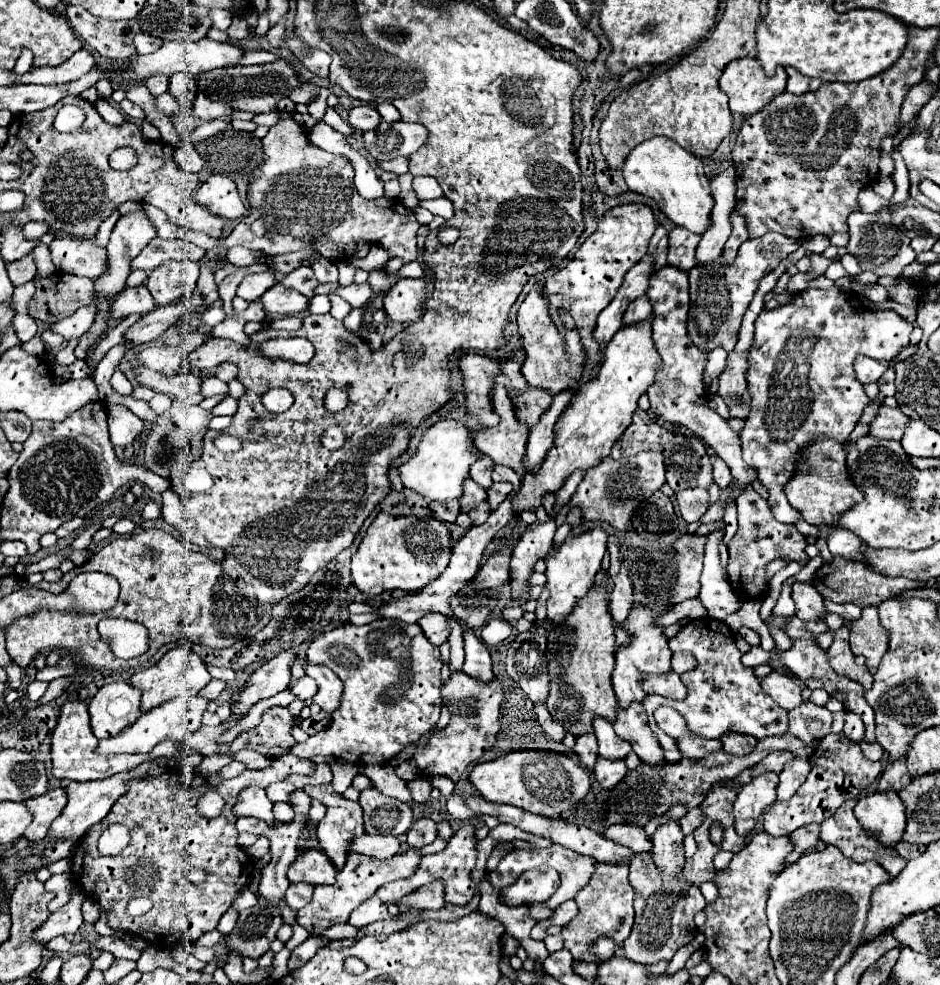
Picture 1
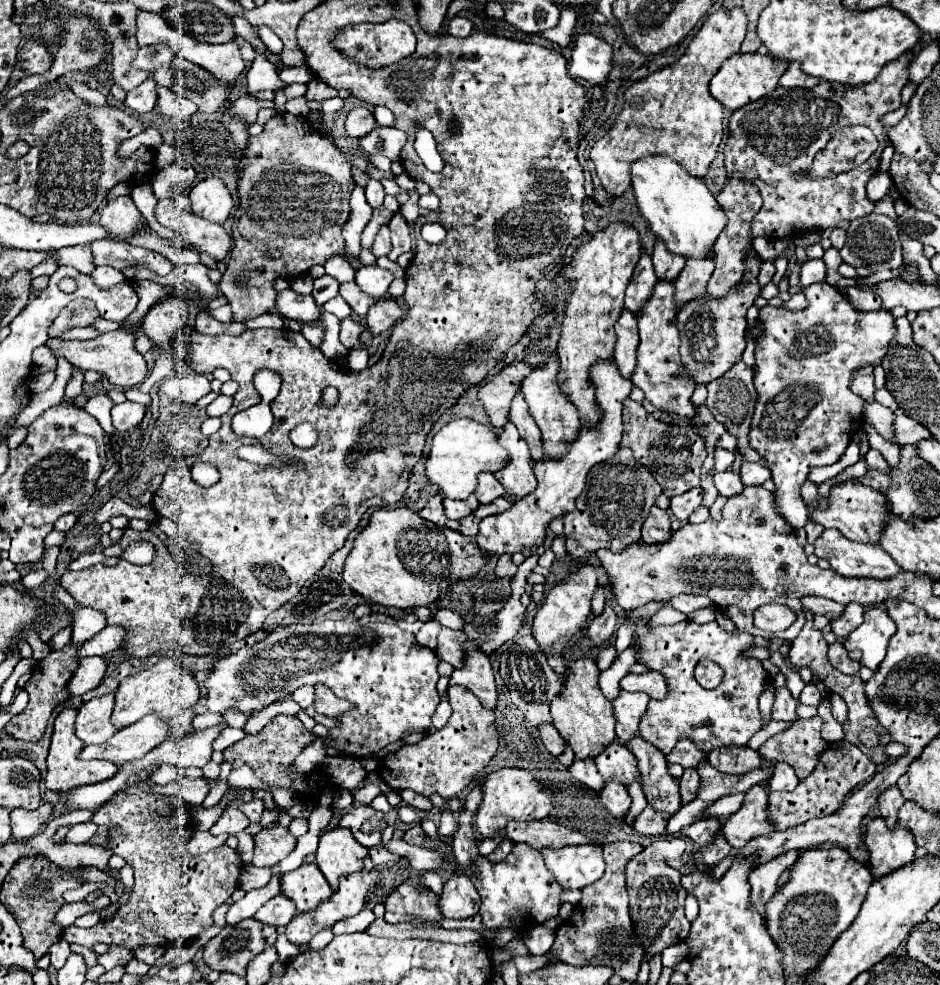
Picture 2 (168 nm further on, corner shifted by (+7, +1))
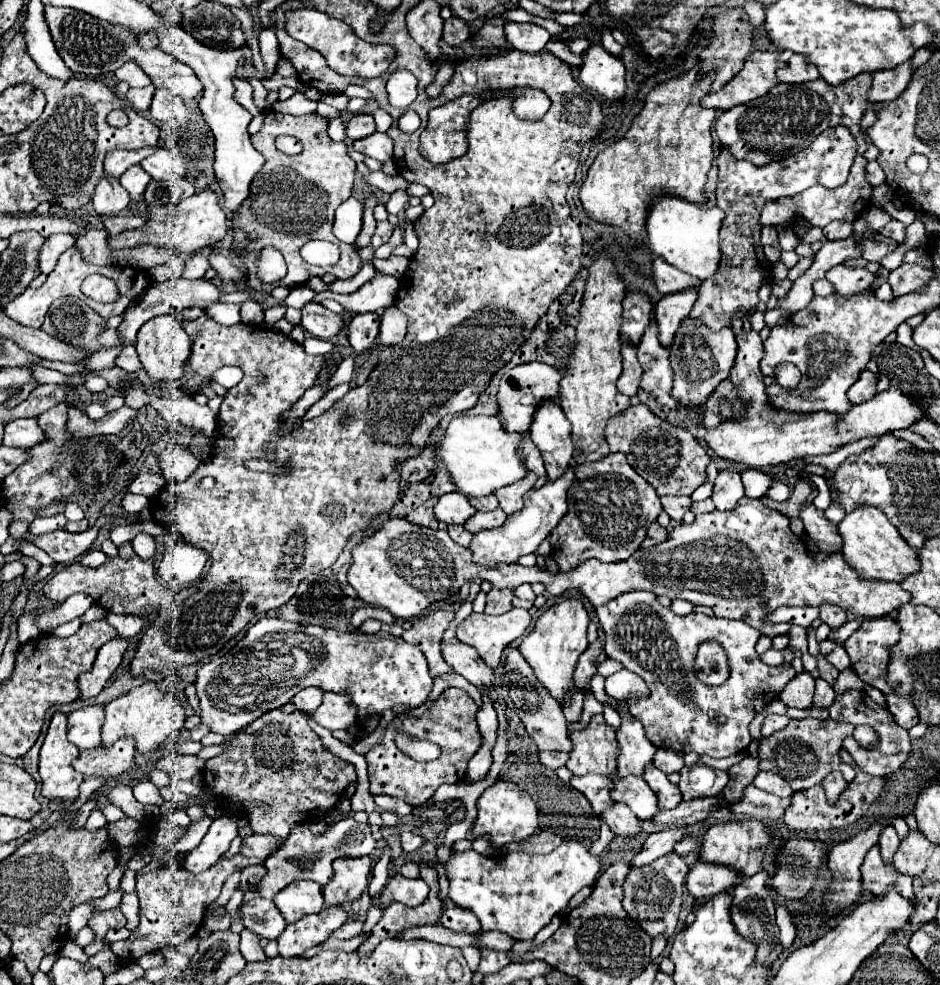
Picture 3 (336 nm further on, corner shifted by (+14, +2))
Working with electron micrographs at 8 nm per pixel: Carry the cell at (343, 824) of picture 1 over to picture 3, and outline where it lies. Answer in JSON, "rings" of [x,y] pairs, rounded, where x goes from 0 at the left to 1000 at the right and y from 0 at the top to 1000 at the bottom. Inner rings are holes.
{"rings":[[[359,872],[354,874],[354,884],[356,890],[344,901],[348,921],[373,917],[386,909],[393,896],[390,890],[395,886],[395,872]]]}

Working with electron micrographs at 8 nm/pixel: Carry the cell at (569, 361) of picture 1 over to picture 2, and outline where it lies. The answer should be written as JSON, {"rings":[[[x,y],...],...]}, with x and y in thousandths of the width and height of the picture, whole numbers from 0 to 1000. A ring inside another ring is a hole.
{"rings":[[[585,359],[583,368],[577,372],[570,372],[555,386],[555,392],[553,392],[560,408],[564,410],[564,420],[577,437],[577,451],[579,451],[579,447],[583,447],[583,463],[596,463],[596,459],[600,459],[600,455],[604,455],[604,447],[613,445],[613,435],[617,435],[615,414],[596,396],[596,392],[591,388],[591,380],[594,380],[594,361]]]}

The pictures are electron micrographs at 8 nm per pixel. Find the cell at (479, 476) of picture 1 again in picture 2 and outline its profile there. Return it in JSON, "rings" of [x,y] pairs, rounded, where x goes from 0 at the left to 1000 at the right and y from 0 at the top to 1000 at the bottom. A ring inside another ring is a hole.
{"rings":[[[513,479],[509,483],[509,491],[506,491],[506,506],[513,510],[513,512],[519,512],[523,510],[528,504],[534,504],[536,502],[536,495],[532,493],[532,489],[521,481],[521,479]]]}

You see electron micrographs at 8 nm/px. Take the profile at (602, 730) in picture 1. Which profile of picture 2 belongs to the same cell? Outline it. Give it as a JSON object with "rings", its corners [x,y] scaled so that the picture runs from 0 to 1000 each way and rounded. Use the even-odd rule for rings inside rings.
{"rings":[[[651,753],[643,757],[643,761],[632,772],[634,772],[636,784],[643,790],[655,788],[664,798],[668,798],[668,794],[672,794],[679,788],[677,770],[672,770],[672,763],[660,753]]]}

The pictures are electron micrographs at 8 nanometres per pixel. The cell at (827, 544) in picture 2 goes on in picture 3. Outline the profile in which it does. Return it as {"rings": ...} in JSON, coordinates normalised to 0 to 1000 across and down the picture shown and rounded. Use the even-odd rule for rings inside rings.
{"rings":[[[865,511],[852,513],[850,527],[856,531],[859,543],[869,551],[873,561],[890,561],[895,557],[895,543],[888,533],[878,527],[878,523],[865,515]]]}

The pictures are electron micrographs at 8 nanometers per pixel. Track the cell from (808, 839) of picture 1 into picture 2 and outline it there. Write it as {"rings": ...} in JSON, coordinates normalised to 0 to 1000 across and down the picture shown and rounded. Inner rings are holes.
{"rings":[[[838,863],[826,871],[821,871],[819,875],[815,877],[809,877],[804,879],[800,885],[798,885],[798,899],[800,899],[800,908],[798,908],[798,914],[800,918],[804,920],[806,926],[811,926],[813,930],[813,918],[821,912],[821,906],[826,904],[826,895],[830,891],[830,887],[840,881],[847,871],[851,869],[849,863]]]}

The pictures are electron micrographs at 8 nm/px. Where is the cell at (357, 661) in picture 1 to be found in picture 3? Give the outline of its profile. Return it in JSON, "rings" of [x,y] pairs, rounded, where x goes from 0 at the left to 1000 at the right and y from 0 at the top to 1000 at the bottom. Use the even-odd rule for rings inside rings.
{"rings":[[[282,626],[263,639],[263,645],[235,667],[227,667],[210,683],[210,706],[214,712],[214,732],[227,742],[239,748],[263,738],[267,732],[280,726],[286,716],[307,712],[307,693],[341,693],[344,702],[369,704],[382,718],[382,734],[390,732],[393,724],[407,724],[422,714],[446,718],[454,712],[461,697],[461,689],[454,679],[452,665],[431,653],[427,647],[401,647],[390,643],[361,643],[356,639],[344,639],[337,635],[318,635],[312,630],[299,630],[295,626]]]}

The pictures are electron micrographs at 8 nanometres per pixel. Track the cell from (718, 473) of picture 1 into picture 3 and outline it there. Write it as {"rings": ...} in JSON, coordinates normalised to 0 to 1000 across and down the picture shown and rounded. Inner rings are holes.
{"rings":[[[767,478],[759,492],[759,511],[765,519],[778,519],[790,505],[788,482],[782,478]]]}

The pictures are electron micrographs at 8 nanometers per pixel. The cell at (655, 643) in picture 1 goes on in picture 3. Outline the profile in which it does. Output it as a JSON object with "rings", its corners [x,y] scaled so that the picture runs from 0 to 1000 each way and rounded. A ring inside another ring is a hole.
{"rings":[[[661,714],[661,730],[663,736],[656,742],[656,754],[661,760],[659,766],[659,777],[656,777],[656,789],[667,789],[667,787],[684,787],[686,777],[695,773],[695,766],[699,758],[688,750],[686,740],[680,730],[671,730],[665,714]]]}

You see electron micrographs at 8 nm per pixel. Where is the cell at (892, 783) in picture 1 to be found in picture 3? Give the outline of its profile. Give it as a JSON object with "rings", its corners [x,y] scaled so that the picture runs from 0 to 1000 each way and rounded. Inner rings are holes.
{"rings":[[[944,838],[941,844],[935,850],[935,864],[937,864],[941,876],[948,876],[950,874],[950,868],[956,862],[956,856],[959,856],[959,852],[954,850],[952,840],[950,838]]]}

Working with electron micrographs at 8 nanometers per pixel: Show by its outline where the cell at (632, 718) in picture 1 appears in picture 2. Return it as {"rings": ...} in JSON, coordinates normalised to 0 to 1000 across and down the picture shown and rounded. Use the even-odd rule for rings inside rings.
{"rings":[[[674,747],[668,751],[666,759],[677,768],[679,782],[681,782],[681,796],[691,820],[700,824],[717,826],[723,822],[723,804],[721,794],[709,782],[709,768],[698,761],[689,751],[683,747]]]}

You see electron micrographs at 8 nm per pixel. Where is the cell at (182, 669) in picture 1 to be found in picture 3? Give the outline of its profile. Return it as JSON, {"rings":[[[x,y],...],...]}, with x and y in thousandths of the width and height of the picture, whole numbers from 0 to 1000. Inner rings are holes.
{"rings":[[[156,691],[150,697],[139,699],[139,704],[118,712],[112,716],[112,734],[110,734],[110,756],[118,758],[122,752],[131,748],[144,750],[144,760],[148,766],[154,766],[159,762],[165,762],[169,756],[176,754],[176,750],[182,744],[188,744],[195,740],[197,734],[197,720],[190,710],[176,708],[165,693]]]}

